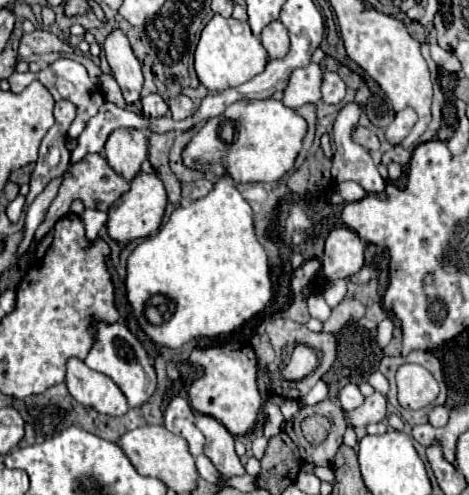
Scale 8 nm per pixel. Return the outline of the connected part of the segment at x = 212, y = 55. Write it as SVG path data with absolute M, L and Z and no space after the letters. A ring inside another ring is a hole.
M215 15L201 33L199 45L195 49L195 71L199 81L211 91L225 91L239 87L263 73L269 63L269 55L263 49L259 37L251 31L247 21L237 21L233 17L225 19Z

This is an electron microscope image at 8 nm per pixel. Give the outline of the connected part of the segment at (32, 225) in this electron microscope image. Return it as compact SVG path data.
M61 177L55 179L55 181L51 181L51 183L45 187L45 191L43 191L43 193L29 205L29 209L27 209L27 217L25 217L23 241L21 241L19 247L17 247L17 257L25 255L25 253L31 249L33 233L35 233L35 229L39 227L39 223L45 219L47 207L49 207L49 203L53 201L53 197L57 195L57 187L59 187L59 183L61 183Z

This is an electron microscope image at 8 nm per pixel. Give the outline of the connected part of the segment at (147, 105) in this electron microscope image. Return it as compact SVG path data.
M157 93L141 97L141 107L143 107L145 117L163 117L163 115L169 113L167 103Z

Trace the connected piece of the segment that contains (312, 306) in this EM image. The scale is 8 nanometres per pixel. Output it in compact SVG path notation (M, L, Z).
M311 295L309 297L309 313L311 313L311 317L325 321L331 313L331 307L325 303L325 299L321 295Z

